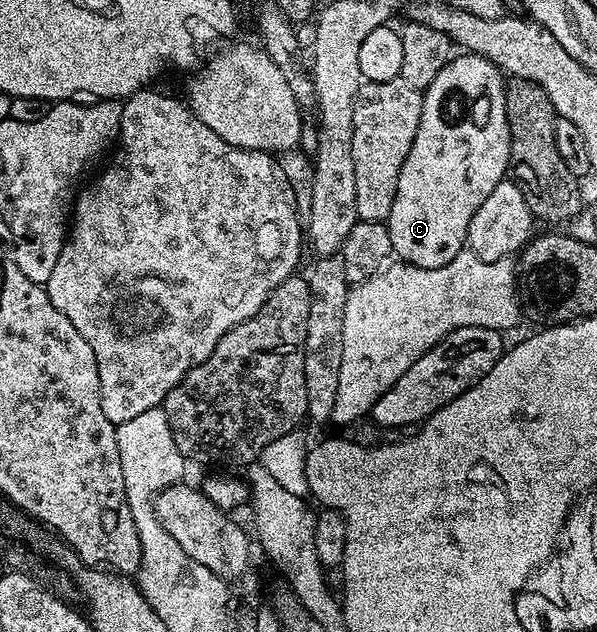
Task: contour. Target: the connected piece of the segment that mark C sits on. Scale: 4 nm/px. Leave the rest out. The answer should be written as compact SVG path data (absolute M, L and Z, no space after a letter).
M463 52L461 55L451 56L449 63L424 90L420 127L416 127L416 139L412 139L412 151L408 151L408 159L404 159L404 167L400 171L400 183L396 183L396 199L392 199L392 211L384 222L388 235L392 239L393 256L399 262L429 269L444 267L444 263L456 259L456 255L463 252L468 235L468 223L472 223L472 215L476 215L476 207L480 207L480 203L484 203L484 199L492 195L493 189L503 181L510 168L510 128L506 114L506 87L504 74L498 66L481 57L479 53Z

